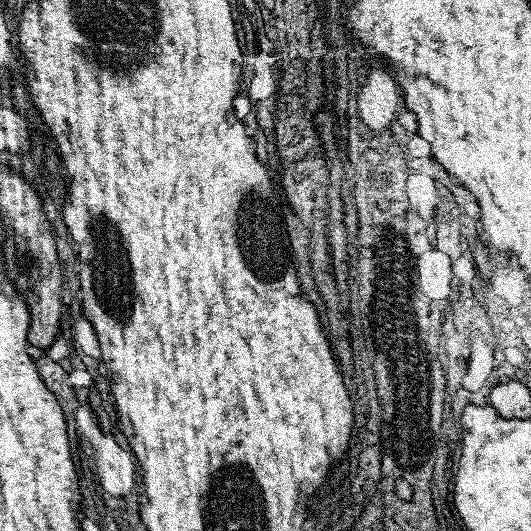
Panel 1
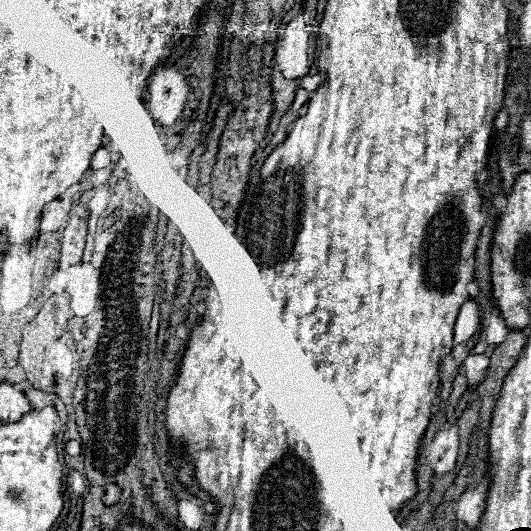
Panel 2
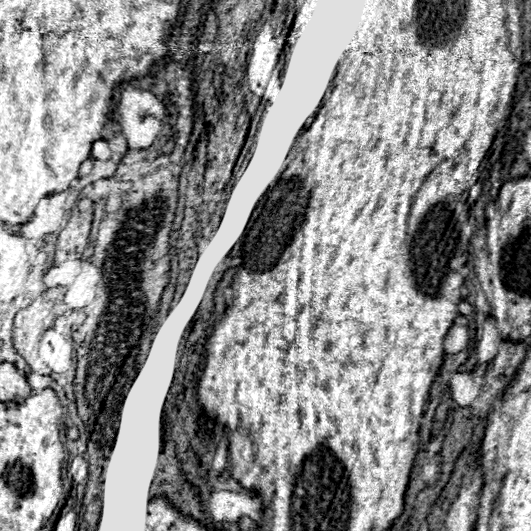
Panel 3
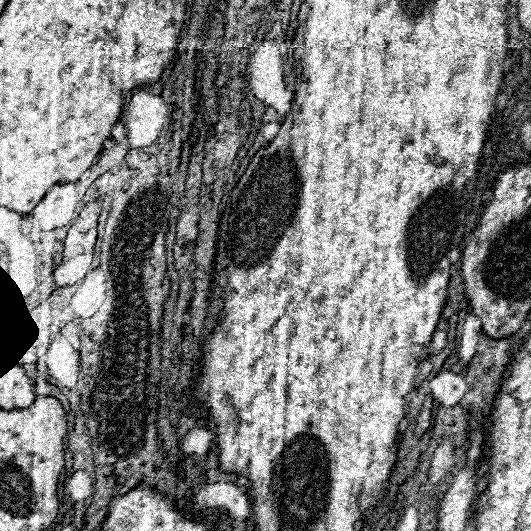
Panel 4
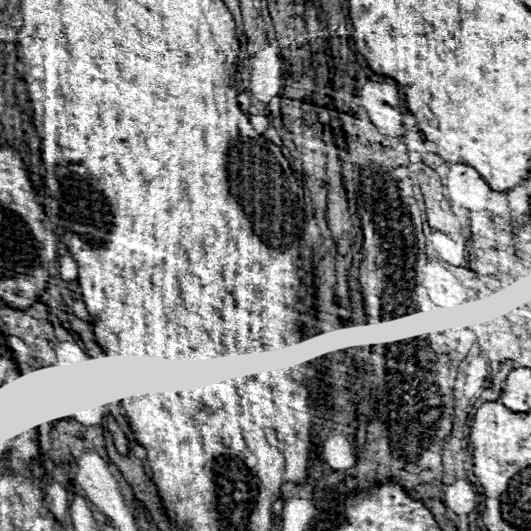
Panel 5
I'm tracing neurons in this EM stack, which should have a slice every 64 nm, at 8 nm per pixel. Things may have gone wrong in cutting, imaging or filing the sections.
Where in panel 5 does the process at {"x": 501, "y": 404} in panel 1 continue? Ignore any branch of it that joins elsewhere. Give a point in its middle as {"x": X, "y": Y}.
{"x": 523, "y": 392}

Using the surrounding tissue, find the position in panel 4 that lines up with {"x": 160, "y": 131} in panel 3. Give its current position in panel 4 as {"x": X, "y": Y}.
{"x": 163, "y": 127}

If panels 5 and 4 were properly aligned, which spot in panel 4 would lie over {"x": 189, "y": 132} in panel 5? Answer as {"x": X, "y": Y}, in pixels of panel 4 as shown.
{"x": 338, "y": 136}

